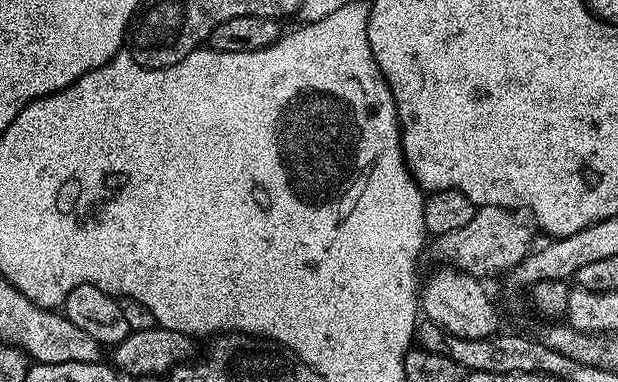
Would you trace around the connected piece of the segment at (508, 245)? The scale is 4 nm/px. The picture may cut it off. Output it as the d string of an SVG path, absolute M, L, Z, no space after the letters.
M480 206L475 209L472 220L464 224L464 228L437 235L433 239L434 250L446 261L443 263L447 267L486 280L489 274L513 271L514 267L523 262L532 249L530 241L534 238L533 233L535 231L531 223L521 213L506 210L502 206Z

